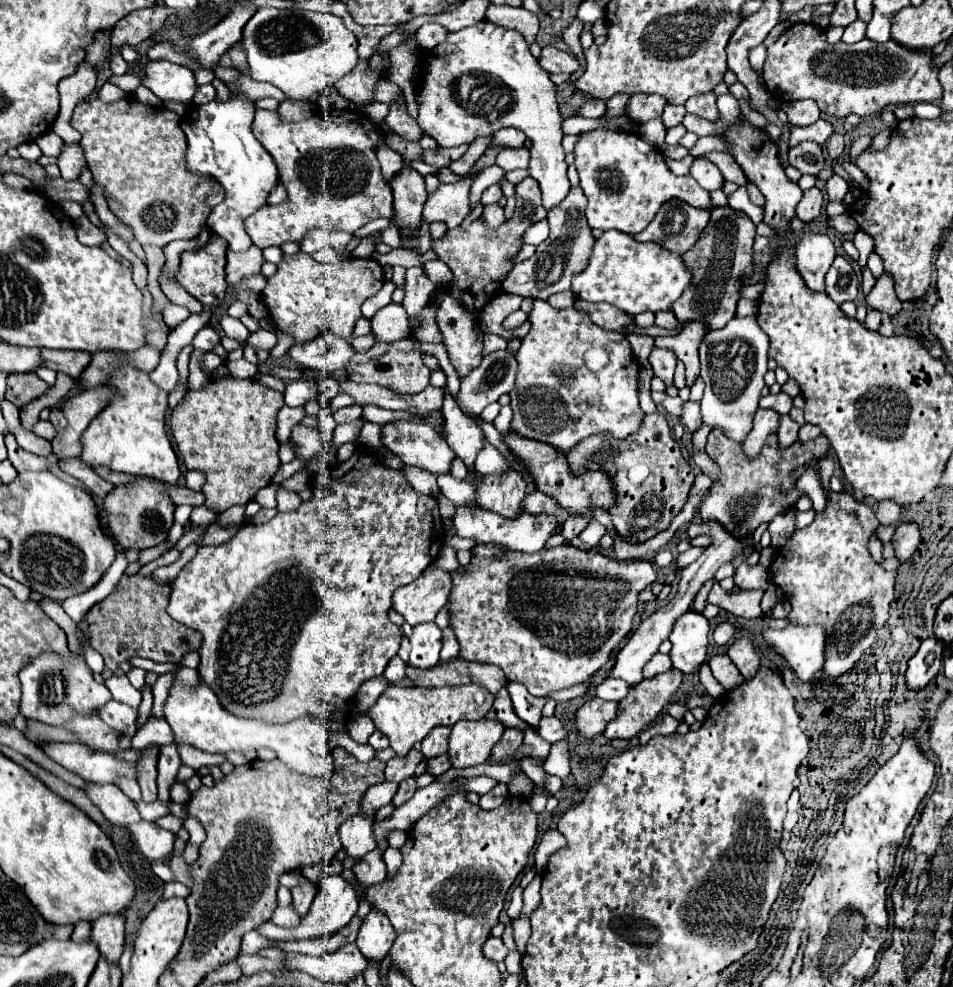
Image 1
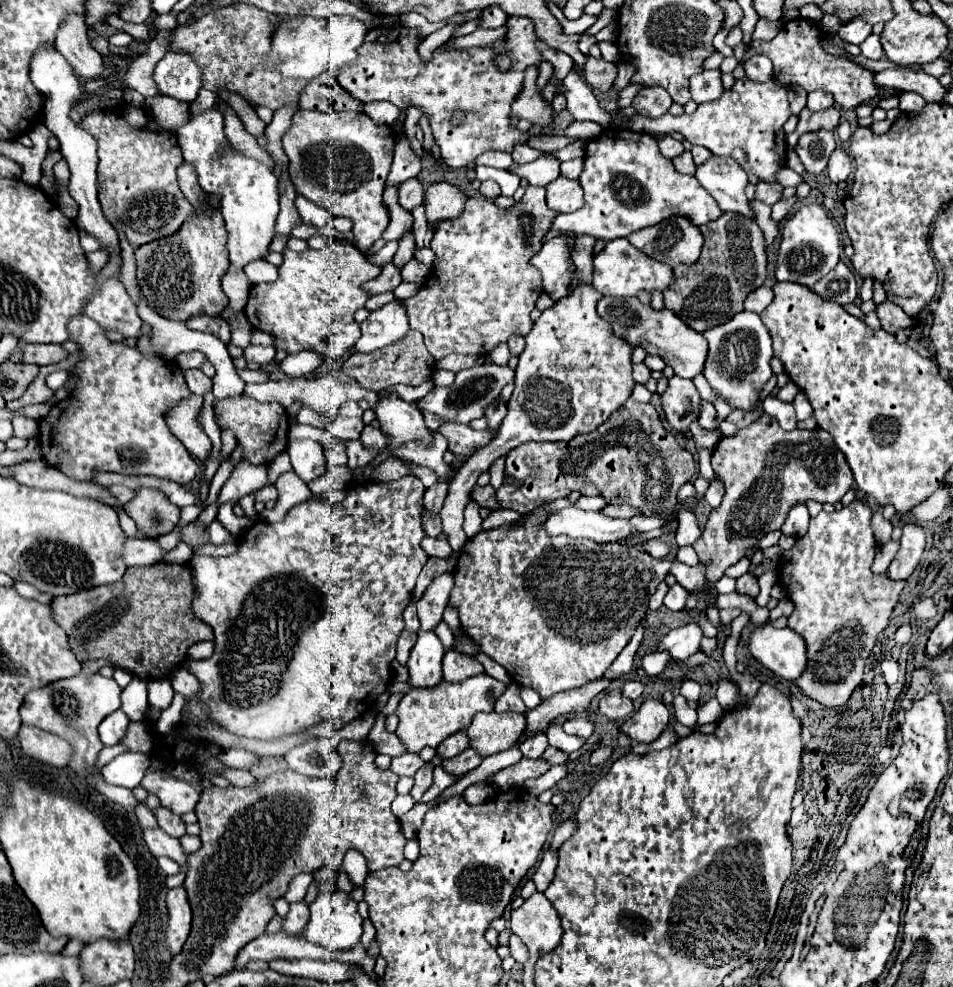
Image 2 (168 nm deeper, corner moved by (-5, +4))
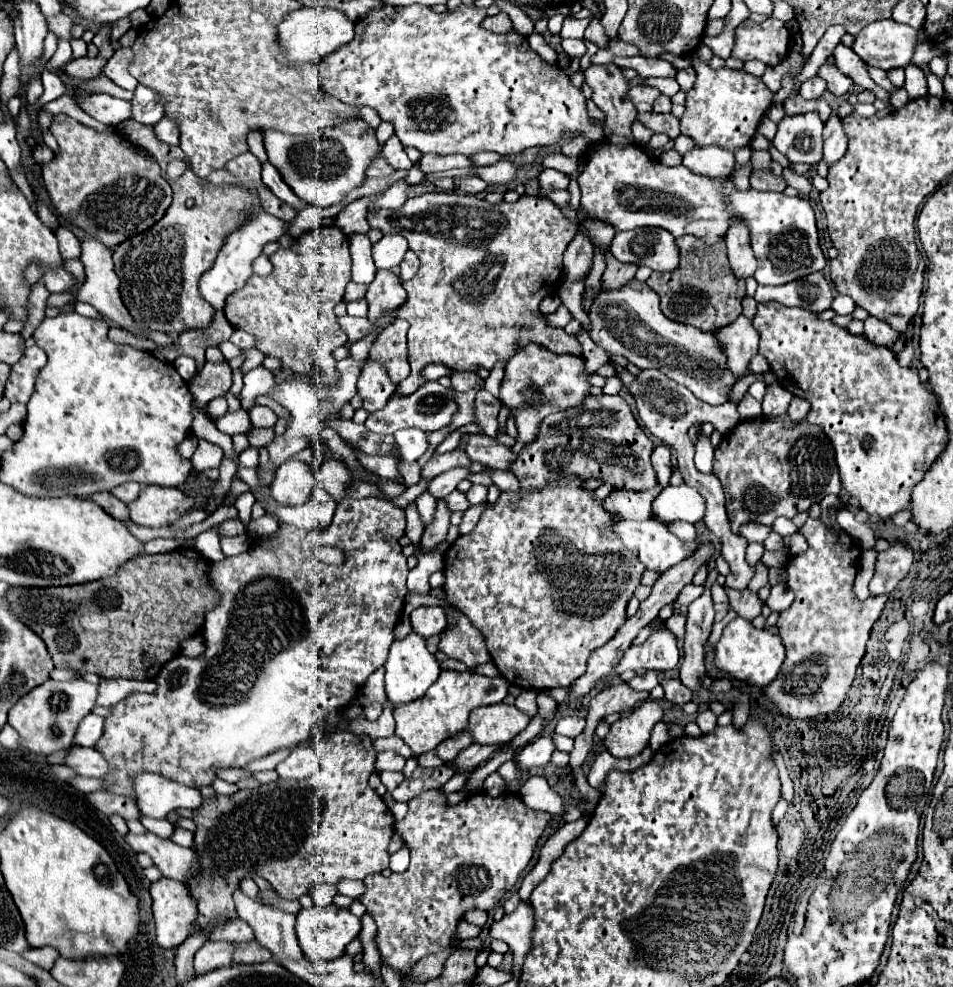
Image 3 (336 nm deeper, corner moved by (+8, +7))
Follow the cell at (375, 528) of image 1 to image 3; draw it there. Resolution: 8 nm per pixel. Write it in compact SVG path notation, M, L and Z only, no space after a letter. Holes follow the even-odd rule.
M364 497L364 499L342 499L338 503L338 509L334 513L332 523L322 529L322 531L306 531L288 523L280 523L278 531L276 531L276 543L274 545L260 545L260 543L252 543L248 551L236 555L236 557L226 557L222 561L214 561L210 563L210 571L208 571L208 581L210 585L218 591L220 595L220 603L206 613L206 623L202 635L206 641L206 651L198 657L184 657L178 655L176 659L168 661L160 675L156 677L158 683L158 691L152 695L142 695L142 693L132 693L128 697L124 697L112 715L106 717L106 729L104 735L100 737L100 741L96 743L96 749L100 753L106 753L106 757L110 757L110 763L114 765L114 773L110 773L110 777L106 777L104 781L110 785L108 791L118 793L118 795L128 795L134 797L134 793L130 793L130 773L140 773L140 771L150 771L150 773L162 773L164 777L188 777L188 779L174 779L180 781L184 785L190 787L202 787L202 785L210 785L216 779L216 769L218 767L244 767L248 761L258 759L262 755L268 755L276 749L282 747L296 747L298 743L302 743L304 739L310 737L310 731L314 729L314 725L324 725L326 717L334 711L342 713L362 691L366 679L386 663L388 657L388 649L394 641L392 629L402 613L402 605L404 605L404 595L406 595L406 575L408 575L408 565L406 565L406 557L402 553L402 547L398 543L398 539L404 535L406 529L406 517L404 517L404 509L396 507L390 499L380 499L380 497ZM320 545L330 545L336 547L344 553L344 563L342 565L326 565L322 561L318 561L318 557L314 555L314 549Z

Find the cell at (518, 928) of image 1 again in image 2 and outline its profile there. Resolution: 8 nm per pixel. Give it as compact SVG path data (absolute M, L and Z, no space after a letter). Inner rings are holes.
M511 936L509 938L509 950L511 950L511 956L519 962L519 964L523 964L527 958L529 958L529 952L527 952L527 946L521 942L521 938L519 936Z

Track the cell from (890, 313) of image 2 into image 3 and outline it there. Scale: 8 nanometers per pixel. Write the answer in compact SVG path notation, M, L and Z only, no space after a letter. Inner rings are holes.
M868 317L864 321L864 335L876 343L876 345L884 345L884 347L890 347L894 345L894 341L898 339L898 333L886 323L886 321L880 321L876 317Z

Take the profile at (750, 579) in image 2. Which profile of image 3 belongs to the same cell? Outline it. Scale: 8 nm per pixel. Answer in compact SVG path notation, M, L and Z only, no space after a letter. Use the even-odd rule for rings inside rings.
M726 587L726 595L728 595L728 599L730 599L730 607L732 607L740 617L752 621L756 615L760 615L762 603L760 603L760 599L758 599L756 593L752 593L752 591L748 591L748 589L738 591L738 589L728 589L728 587Z

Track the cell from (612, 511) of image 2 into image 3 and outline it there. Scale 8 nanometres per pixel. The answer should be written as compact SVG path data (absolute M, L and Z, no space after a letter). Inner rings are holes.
M662 485L648 491L612 491L602 507L616 519L650 519L650 503L660 491Z

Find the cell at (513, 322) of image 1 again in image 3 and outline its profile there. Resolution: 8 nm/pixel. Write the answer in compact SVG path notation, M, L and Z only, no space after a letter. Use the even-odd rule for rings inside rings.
M562 304L558 310L552 314L544 315L543 317L553 326L564 328L571 320L572 314Z

